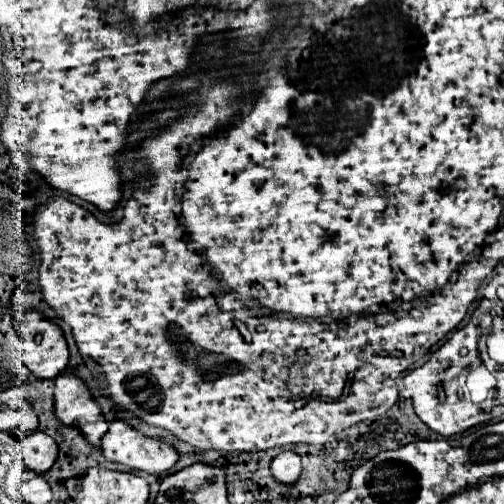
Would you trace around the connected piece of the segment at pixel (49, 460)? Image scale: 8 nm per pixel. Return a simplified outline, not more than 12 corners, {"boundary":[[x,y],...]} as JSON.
{"boundary":[[36,430],[22,440],[26,466],[48,472],[58,456],[56,442]]}

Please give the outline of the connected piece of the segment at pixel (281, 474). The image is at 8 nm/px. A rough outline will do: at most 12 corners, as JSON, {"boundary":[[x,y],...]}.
{"boundary":[[296,452],[272,460],[272,476],[294,484],[302,472]]}

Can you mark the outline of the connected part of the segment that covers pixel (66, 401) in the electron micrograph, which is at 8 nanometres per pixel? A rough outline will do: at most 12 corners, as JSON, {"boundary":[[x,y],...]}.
{"boundary":[[60,374],[60,422],[100,446],[108,422],[82,378]]}

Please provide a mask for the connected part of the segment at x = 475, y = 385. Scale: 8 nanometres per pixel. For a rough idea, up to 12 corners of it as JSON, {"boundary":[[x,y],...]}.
{"boundary":[[486,364],[474,366],[466,376],[470,400],[484,402],[498,381]]}

